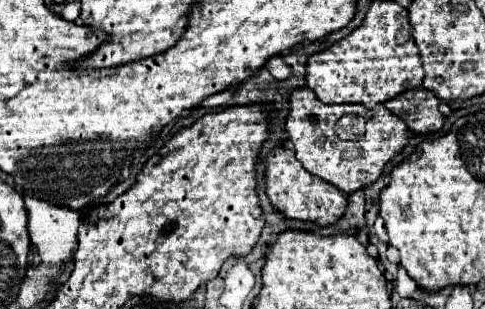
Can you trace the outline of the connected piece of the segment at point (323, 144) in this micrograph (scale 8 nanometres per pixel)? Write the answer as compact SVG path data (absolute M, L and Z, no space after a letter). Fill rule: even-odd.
M309 87L295 89L291 93L289 105L291 111L287 117L287 133L293 141L297 159L309 173L321 177L323 181L329 181L345 195L375 183L383 173L387 161L399 155L409 143L409 127L405 125L405 121L401 121L383 105L377 105L375 109L367 109L365 105L325 105L315 97L315 93ZM343 115L365 117L365 135L355 141L343 141L339 137L333 137L333 127Z

